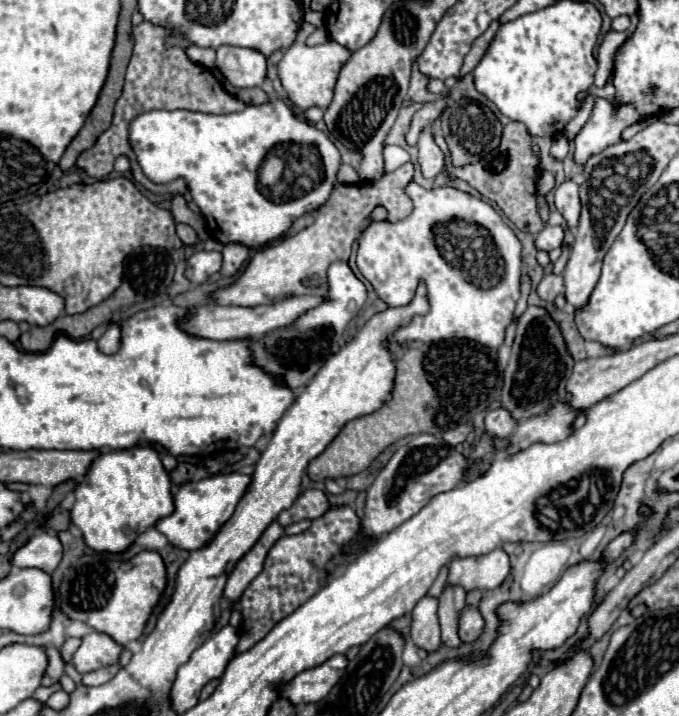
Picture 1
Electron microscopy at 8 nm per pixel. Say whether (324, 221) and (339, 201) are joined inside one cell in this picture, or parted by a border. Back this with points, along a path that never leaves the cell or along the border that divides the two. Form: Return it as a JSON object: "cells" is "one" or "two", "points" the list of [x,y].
{"cells":"one","points":[[334,212]]}

